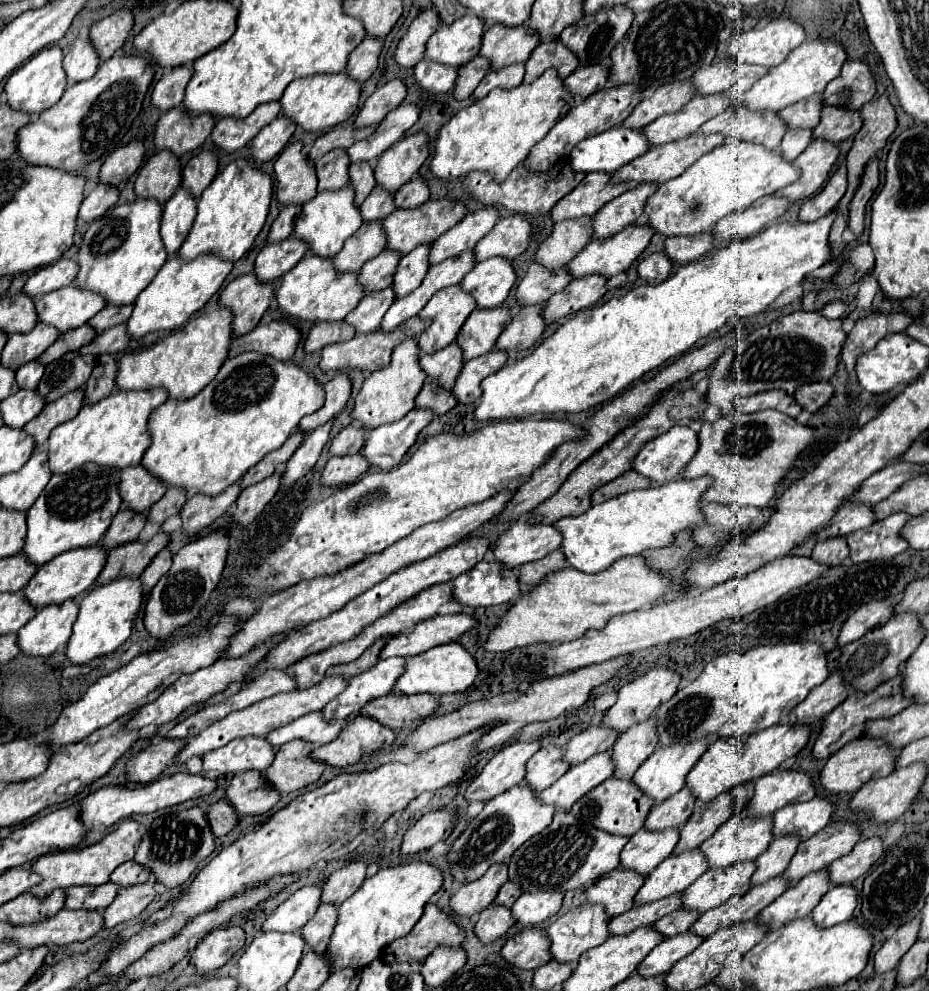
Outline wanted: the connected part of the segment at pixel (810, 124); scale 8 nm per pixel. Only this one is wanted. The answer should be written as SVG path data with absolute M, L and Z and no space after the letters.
M816 95L792 107L786 107L784 111L780 111L780 117L786 121L788 129L814 129L820 123L822 107L824 107L824 99L822 95Z

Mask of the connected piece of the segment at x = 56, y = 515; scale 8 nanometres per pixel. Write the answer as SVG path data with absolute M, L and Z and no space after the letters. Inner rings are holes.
M86 463L68 475L52 475L28 511L28 537L24 545L28 559L36 565L44 565L64 551L96 545L122 505L118 483L120 471L112 467L96 467L96 463Z

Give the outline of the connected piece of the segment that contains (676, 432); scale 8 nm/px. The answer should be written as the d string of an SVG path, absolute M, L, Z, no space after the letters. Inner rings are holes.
M674 425L666 433L654 437L652 441L648 441L638 451L638 455L632 461L632 471L638 471L640 475L648 477L650 481L672 481L672 479L678 479L680 471L694 457L696 449L698 449L698 435L690 427Z

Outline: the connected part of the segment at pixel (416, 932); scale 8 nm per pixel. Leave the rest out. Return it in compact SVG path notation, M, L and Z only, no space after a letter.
M428 903L422 919L406 937L392 943L392 951L396 961L422 963L438 945L462 945L464 939L466 931L458 927L438 905Z

